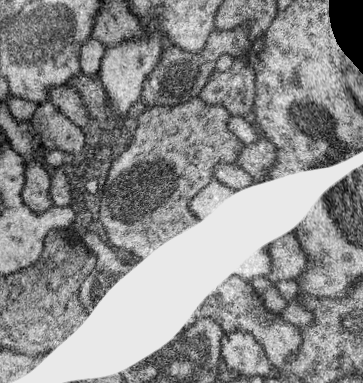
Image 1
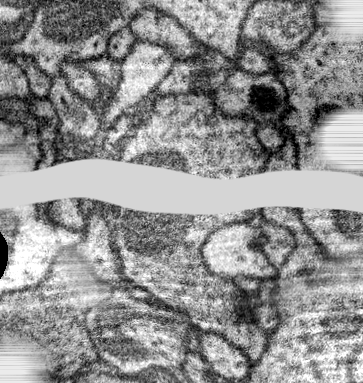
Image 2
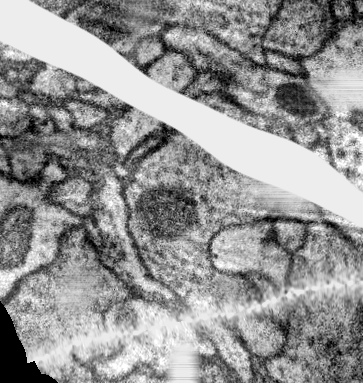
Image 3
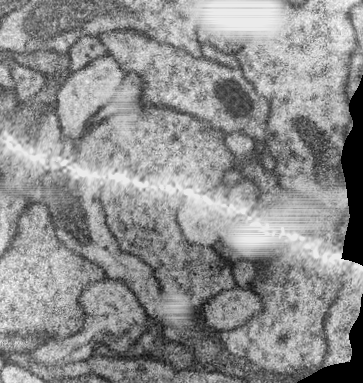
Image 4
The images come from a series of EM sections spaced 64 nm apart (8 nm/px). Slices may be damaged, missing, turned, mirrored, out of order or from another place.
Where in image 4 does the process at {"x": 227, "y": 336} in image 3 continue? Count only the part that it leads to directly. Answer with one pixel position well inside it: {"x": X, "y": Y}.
{"x": 74, "y": 202}

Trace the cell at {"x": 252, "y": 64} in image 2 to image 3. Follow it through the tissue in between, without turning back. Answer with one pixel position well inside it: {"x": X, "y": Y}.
{"x": 276, "y": 60}

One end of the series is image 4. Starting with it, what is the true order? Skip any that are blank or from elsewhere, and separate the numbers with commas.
4, 3, 2, 1

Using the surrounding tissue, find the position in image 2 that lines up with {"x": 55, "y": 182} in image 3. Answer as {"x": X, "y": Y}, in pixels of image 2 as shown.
{"x": 41, "y": 159}

